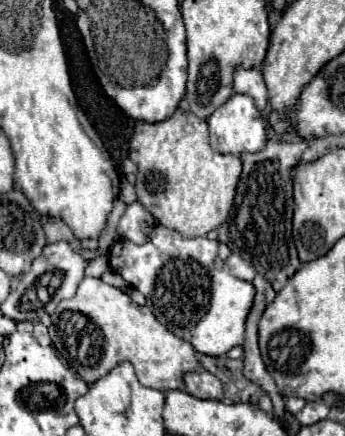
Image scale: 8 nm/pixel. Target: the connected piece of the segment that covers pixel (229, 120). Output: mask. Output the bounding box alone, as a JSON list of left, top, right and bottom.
[208,93,266,155]

